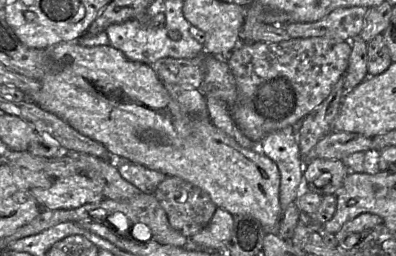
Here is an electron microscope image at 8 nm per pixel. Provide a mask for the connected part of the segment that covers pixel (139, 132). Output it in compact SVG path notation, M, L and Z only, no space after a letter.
M62 42L45 49L49 55L49 71L40 79L42 91L39 93L38 103L42 109L51 112L72 126L83 135L103 144L114 160L126 160L140 164L146 168L160 171L167 176L179 177L205 191L217 207L225 209L233 216L245 215L256 219L266 233L278 233L282 217L280 205L280 172L278 166L258 148L248 149L240 146L232 137L217 128L209 116L198 116L188 113L174 100L163 82L157 77L151 65L129 60L120 50L110 45L82 46L78 42Z

